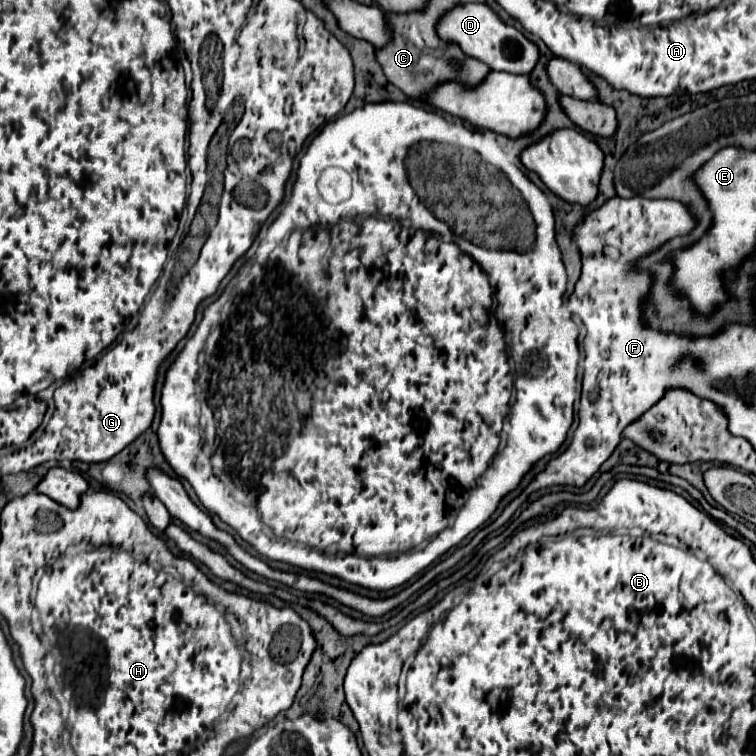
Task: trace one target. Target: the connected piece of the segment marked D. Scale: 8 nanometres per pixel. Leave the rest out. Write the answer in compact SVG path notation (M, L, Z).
M462 3L462 5L454 5L452 9L448 9L436 21L436 35L446 43L458 45L464 55L486 63L492 71L530 73L538 61L536 45L530 43L518 29L506 25L484 3Z

